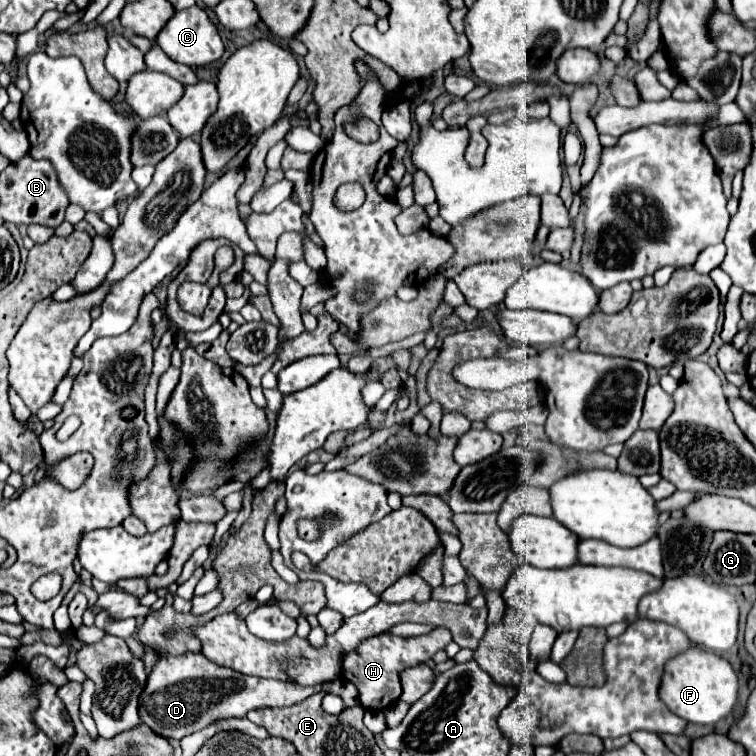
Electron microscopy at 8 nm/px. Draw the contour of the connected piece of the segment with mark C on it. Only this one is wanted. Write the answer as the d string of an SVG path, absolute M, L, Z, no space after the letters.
M191 6L187 10L177 12L165 24L165 28L159 32L155 42L167 52L169 58L173 58L175 62L187 64L187 66L207 66L207 64L219 60L223 56L223 50L225 50L215 24L209 20L205 10L199 6Z

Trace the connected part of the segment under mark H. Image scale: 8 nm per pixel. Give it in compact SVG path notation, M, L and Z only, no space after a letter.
M435 628L431 634L417 638L395 638L395 636L375 636L357 646L357 650L349 652L343 660L343 678L351 680L359 690L359 702L365 710L385 710L395 700L399 700L399 678L401 672L409 666L423 664L433 658L435 652L443 650L451 642L451 632L447 628Z

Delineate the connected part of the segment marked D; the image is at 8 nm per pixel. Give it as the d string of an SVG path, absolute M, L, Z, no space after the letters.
M201 652L183 654L183 656L159 656L153 672L147 678L147 686L139 696L139 716L157 734L171 740L173 738L181 740L183 736L197 732L215 720L243 718L249 710L255 708L293 706L317 692L339 694L339 690L333 688L333 682L299 688L299 686L287 686L279 680L245 676L241 672L205 660Z

